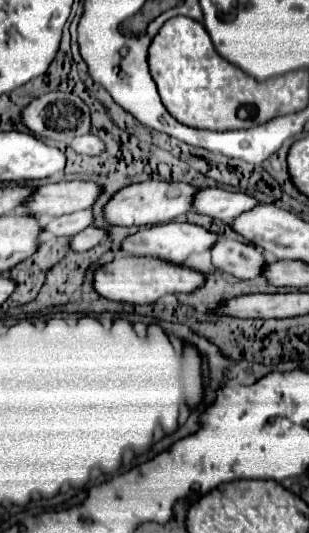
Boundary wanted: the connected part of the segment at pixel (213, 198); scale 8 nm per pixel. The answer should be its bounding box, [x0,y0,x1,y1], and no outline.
[191,188,257,222]

